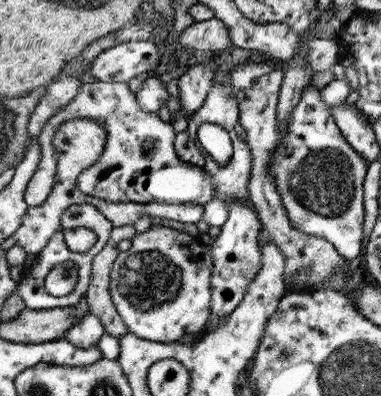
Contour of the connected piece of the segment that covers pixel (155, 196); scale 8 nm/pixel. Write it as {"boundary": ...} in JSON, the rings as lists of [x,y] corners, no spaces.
{"boundary":[[[86,80],[76,98],[50,118],[39,135],[41,162],[32,175],[26,199],[32,206],[41,206],[57,184],[58,154],[53,144],[58,127],[75,117],[91,117],[103,125],[106,141],[98,159],[84,169],[76,183],[86,195],[95,195],[111,202],[168,203],[204,205],[215,195],[214,179],[204,167],[182,161],[174,151],[174,129],[157,114],[146,112],[138,106],[136,93],[124,82]]]}

